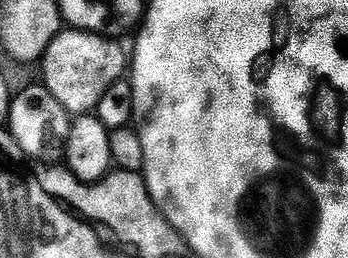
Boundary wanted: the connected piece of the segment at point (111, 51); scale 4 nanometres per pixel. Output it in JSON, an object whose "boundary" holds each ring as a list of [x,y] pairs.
{"boundary":[[[65,28],[61,30],[60,35],[52,41],[50,48],[46,48],[42,59],[42,67],[44,66],[44,78],[42,84],[56,99],[58,104],[62,104],[62,108],[66,108],[68,113],[73,116],[88,116],[95,111],[102,99],[108,95],[113,89],[112,86],[125,73],[130,70],[130,58],[124,50],[116,42],[111,42],[111,37],[104,34],[94,34],[90,30],[73,30]]]}

